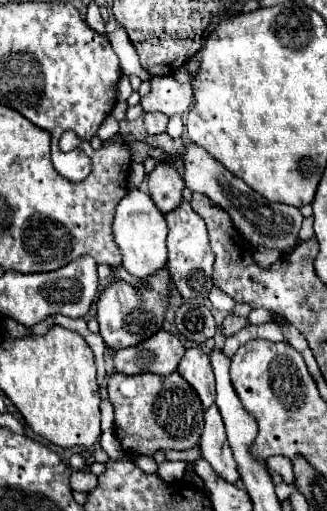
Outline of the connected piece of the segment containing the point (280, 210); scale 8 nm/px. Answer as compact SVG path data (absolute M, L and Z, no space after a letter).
M188 144L182 150L182 160L186 166L186 186L192 192L206 194L214 204L224 208L236 230L258 248L270 248L278 252L292 252L298 244L298 230L302 226L302 214L294 206L286 206L280 202L270 202L262 198L258 192L254 192L250 186L246 186L240 178L236 178L232 172L228 172L220 162L216 162L204 148L196 144Z

